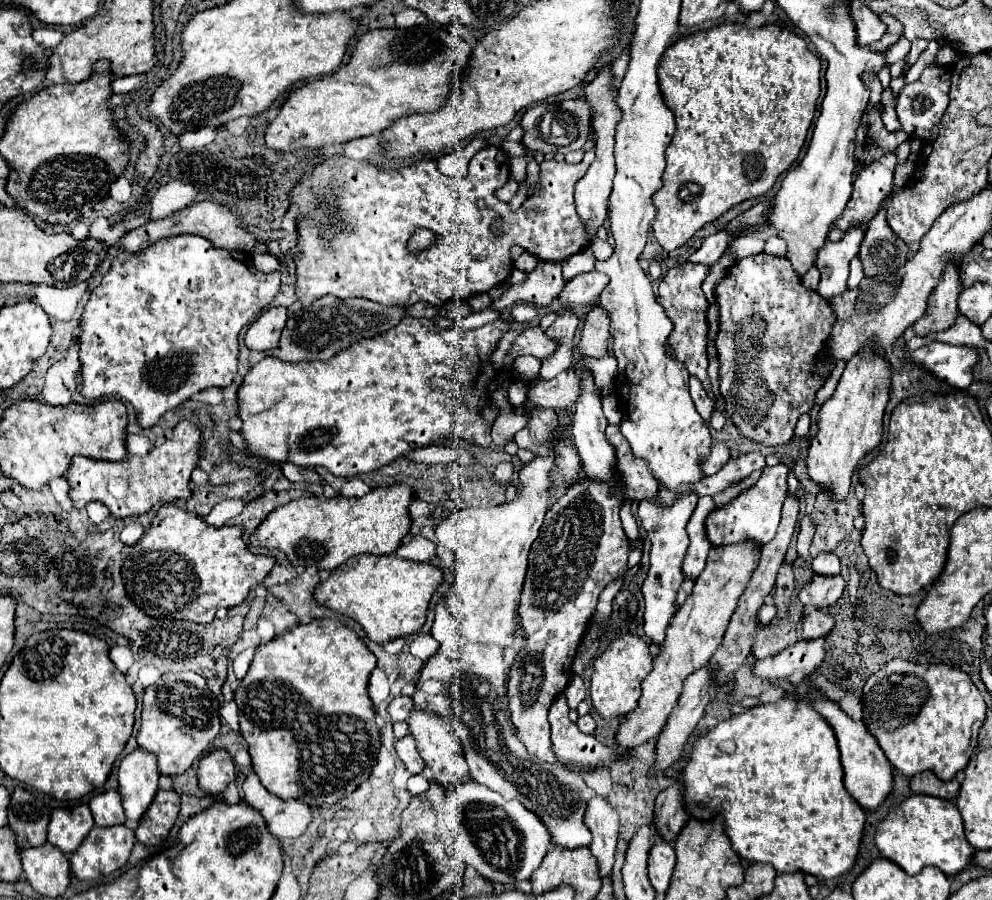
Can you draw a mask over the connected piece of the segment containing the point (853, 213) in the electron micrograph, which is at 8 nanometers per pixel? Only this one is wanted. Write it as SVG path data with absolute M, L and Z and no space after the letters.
M888 154L864 168L860 176L856 176L852 198L848 200L842 216L836 220L834 226L838 226L842 232L848 232L850 224L866 226L894 190L894 166L896 156Z

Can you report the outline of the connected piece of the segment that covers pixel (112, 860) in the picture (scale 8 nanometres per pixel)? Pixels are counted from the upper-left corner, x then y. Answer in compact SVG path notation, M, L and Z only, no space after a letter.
M94 826L80 848L70 856L72 872L80 880L96 880L106 876L128 862L132 846L134 832L128 826Z

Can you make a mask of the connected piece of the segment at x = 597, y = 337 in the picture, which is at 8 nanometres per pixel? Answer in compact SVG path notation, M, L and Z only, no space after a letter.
M594 304L592 310L584 318L582 336L578 342L578 356L580 358L604 358L608 356L610 346L610 320L608 312L600 308L600 304Z

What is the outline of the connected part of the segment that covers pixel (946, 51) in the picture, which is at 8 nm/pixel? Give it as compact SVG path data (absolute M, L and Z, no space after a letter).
M942 46L940 52L938 52L938 56L936 56L936 64L940 64L940 66L950 66L950 64L954 64L960 56L962 56L962 52L956 52L956 50L950 48L950 46Z

